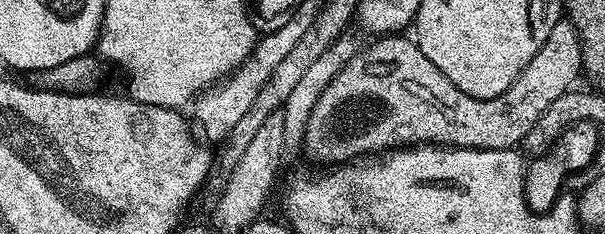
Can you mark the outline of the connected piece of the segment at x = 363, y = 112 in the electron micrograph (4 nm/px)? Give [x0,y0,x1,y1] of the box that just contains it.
[304,21,582,165]

